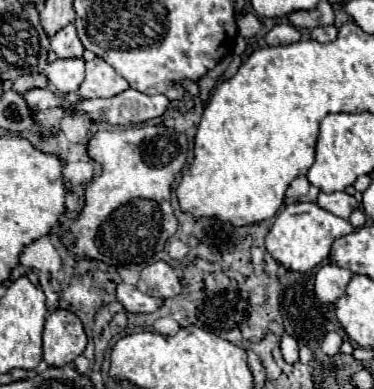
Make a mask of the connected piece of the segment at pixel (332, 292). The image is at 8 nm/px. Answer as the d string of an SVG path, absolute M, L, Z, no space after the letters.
M323 264L315 276L315 294L323 304L333 304L345 294L345 288L349 280L353 278L353 272L347 268L341 268L337 264Z

